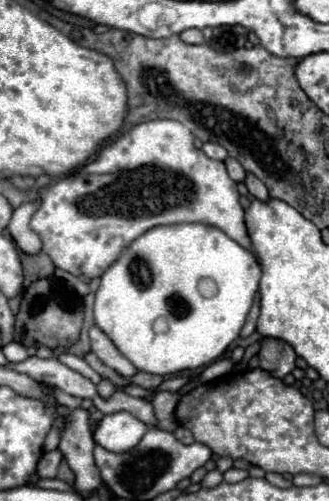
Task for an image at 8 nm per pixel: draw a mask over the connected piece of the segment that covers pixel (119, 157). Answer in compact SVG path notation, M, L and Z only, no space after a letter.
M158 119L158 121L146 121L146 123L140 123L136 127L132 127L126 135L122 135L120 139L108 143L106 147L102 147L102 151L98 153L96 161L84 165L78 173L74 175L68 175L64 177L62 181L58 181L56 185L50 185L46 189L40 191L40 207L38 211L32 215L32 223L30 227L40 235L42 239L42 251L48 253L48 257L54 261L54 265L58 269L64 269L72 275L86 275L90 279L94 277L102 277L102 273L106 271L106 267L110 267L110 263L114 263L114 259L118 259L118 255L122 255L122 251L134 241L138 239L138 235L144 235L148 229L152 227L160 227L160 225L174 225L174 223L204 223L204 225L210 225L210 227L218 227L220 231L224 231L230 239L234 239L240 247L246 247L250 249L250 237L248 237L248 231L246 231L246 223L244 223L244 209L240 205L240 195L236 191L236 183L228 177L226 173L226 167L222 161L214 161L210 157L204 155L204 151L196 149L194 143L192 143L192 133L188 127L184 127L182 123L178 121L172 121L172 119Z

